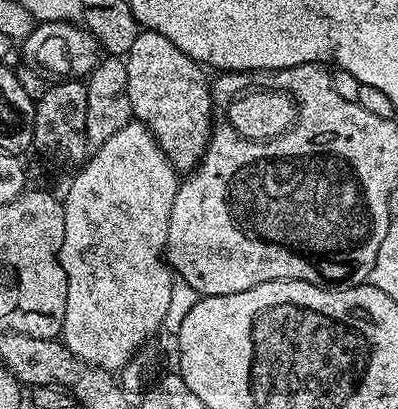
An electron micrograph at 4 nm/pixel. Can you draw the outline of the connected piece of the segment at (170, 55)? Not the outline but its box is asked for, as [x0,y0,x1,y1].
[125,30,213,174]

